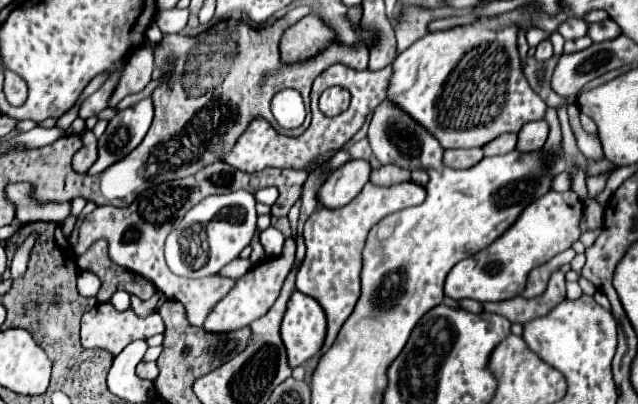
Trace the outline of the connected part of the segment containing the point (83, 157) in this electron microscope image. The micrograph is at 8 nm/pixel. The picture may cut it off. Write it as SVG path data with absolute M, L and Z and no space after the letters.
M86 130L80 136L82 136L84 146L74 154L72 168L80 174L86 174L90 170L90 166L94 164L94 134L92 134L92 130Z

